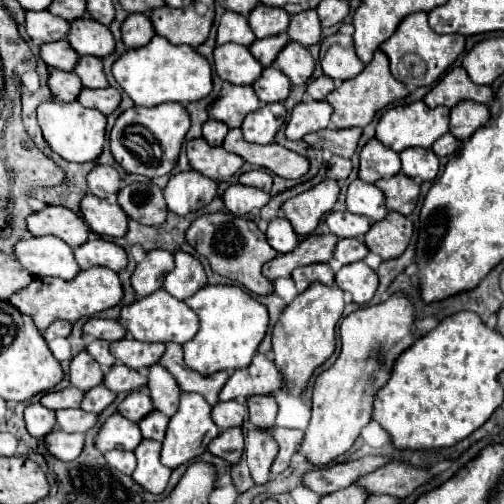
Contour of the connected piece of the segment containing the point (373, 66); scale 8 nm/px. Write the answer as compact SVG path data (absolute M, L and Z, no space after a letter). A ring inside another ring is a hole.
M377 50L373 60L363 68L363 72L355 78L349 78L345 82L341 82L329 96L327 102L333 106L333 116L331 116L331 126L333 128L353 128L353 126L367 126L373 116L383 110L385 106L389 106L391 102L397 102L401 98L405 98L405 86L393 78L391 70L389 70L389 58L385 52Z

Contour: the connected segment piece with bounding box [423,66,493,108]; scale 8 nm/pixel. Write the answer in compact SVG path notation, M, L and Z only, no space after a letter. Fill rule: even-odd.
M461 66L449 70L433 86L433 90L429 90L427 96L423 98L423 102L429 108L435 108L439 104L443 104L447 108L453 108L461 100L475 100L475 102L481 102L481 104L489 104L493 100L491 86L473 84L471 78L467 76L465 68L461 68Z

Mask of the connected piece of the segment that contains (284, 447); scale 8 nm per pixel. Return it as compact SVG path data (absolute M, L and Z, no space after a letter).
M275 428L275 440L279 444L279 454L277 454L277 458L275 458L273 466L271 466L271 476L269 478L281 474L289 466L293 454L301 446L303 432L301 430L291 430L291 428Z

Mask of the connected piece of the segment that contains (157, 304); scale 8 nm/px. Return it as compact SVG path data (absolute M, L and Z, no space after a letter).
M155 290L153 294L139 298L129 306L123 306L119 322L123 324L123 328L127 328L133 334L135 340L141 340L141 342L169 342L171 340L171 342L183 344L191 340L199 330L197 314L185 302L173 298L165 290Z

